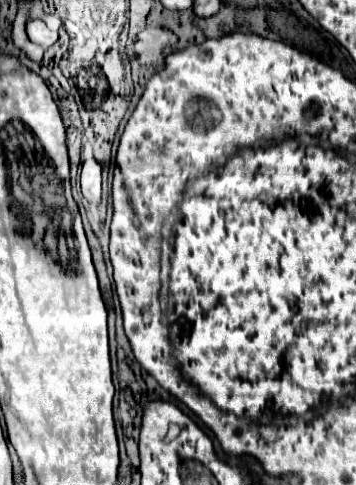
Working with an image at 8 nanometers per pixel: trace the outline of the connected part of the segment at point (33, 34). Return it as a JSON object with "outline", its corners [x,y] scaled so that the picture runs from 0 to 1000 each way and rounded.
{"outline":[[[84,39],[84,43],[73,47],[73,68],[79,68],[84,85],[118,93],[124,101],[135,101],[140,93],[152,93],[157,80],[163,80],[163,68],[146,68],[146,64],[129,56],[129,47],[112,43],[112,39]]]}

